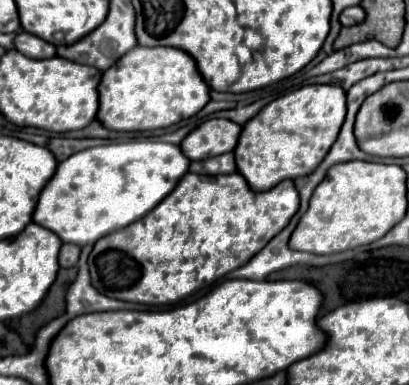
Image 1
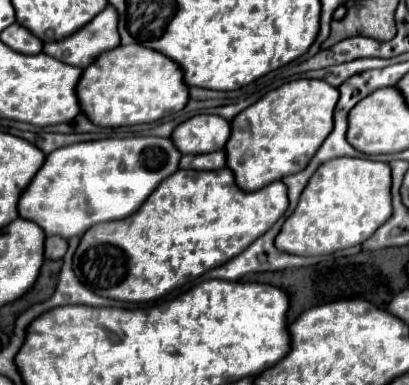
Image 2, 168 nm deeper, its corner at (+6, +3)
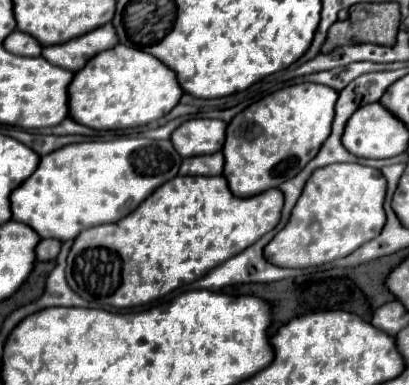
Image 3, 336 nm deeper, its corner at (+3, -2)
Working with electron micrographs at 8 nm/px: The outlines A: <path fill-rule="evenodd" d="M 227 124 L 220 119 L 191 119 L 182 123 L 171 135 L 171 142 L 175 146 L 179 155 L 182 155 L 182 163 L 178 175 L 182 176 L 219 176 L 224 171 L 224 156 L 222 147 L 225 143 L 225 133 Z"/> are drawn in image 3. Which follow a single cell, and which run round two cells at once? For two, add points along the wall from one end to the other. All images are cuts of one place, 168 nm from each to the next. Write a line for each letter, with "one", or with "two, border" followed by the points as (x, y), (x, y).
A: two, border (221, 152), (214, 151), (212, 153), (196, 154), (191, 157), (182, 158)

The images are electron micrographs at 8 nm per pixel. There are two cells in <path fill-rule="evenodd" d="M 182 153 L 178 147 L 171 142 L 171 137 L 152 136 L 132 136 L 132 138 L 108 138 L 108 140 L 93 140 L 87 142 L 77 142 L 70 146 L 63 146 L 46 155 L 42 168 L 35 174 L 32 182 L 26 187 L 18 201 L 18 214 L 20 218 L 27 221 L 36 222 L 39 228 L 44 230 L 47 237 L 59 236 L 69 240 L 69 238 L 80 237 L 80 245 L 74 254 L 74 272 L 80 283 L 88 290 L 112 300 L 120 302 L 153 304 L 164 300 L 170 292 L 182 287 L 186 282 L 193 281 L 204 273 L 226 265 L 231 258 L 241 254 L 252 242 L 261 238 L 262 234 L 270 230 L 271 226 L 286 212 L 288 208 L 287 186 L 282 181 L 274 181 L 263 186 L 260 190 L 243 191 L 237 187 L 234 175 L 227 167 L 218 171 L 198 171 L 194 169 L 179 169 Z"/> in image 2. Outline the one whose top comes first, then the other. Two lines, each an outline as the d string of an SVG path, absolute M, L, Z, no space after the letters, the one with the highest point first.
M155 134L77 142L77 144L63 146L46 155L42 168L38 170L32 182L26 187L26 191L20 196L19 217L36 222L47 237L59 236L66 241L73 236L82 237L91 226L122 220L138 212L142 203L156 190L156 187L165 178L177 172L182 155L174 142L171 142L171 137L162 138Z
M227 167L218 171L178 169L165 178L142 203L138 212L122 220L91 226L80 240L74 254L74 272L88 290L120 302L153 304L164 300L170 292L193 281L204 273L226 265L252 242L261 238L288 208L287 186L274 181L260 190L243 191Z

